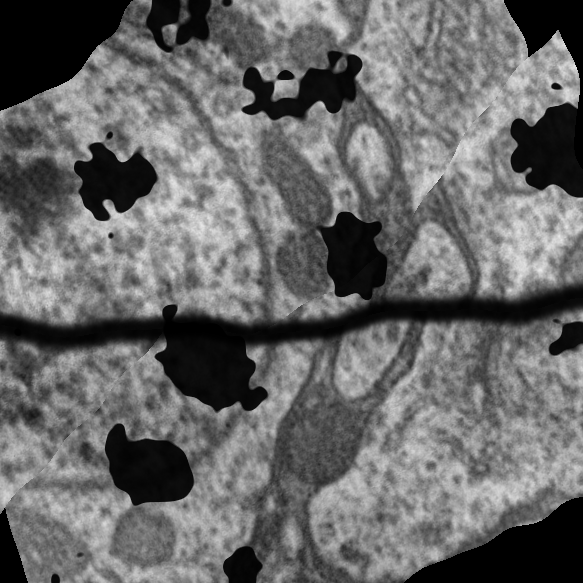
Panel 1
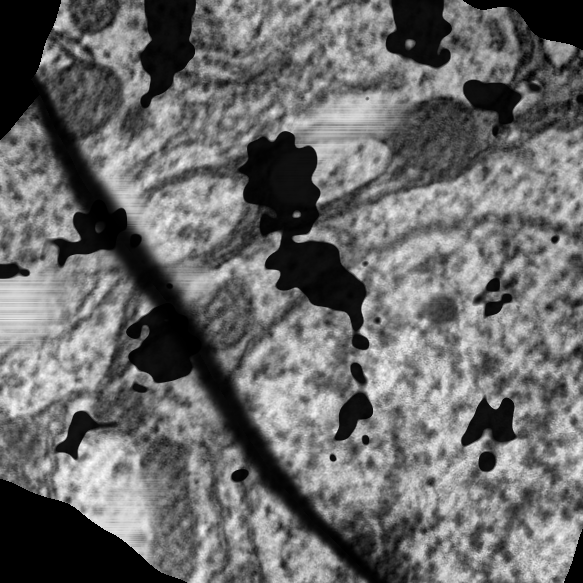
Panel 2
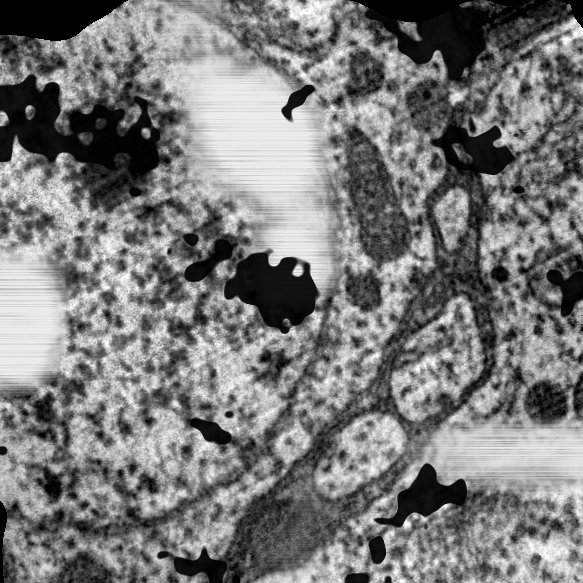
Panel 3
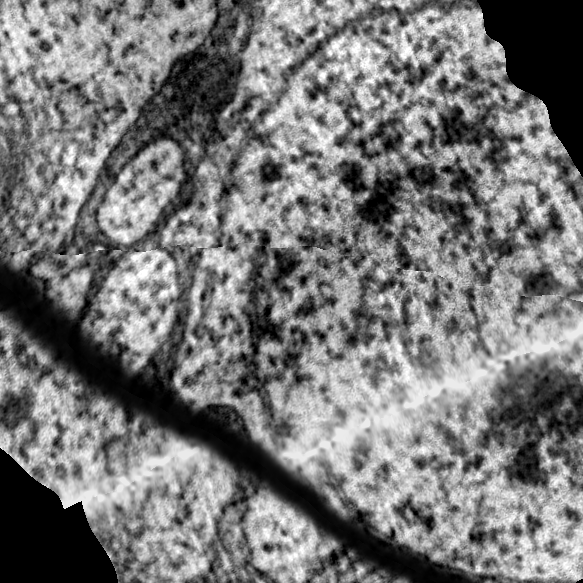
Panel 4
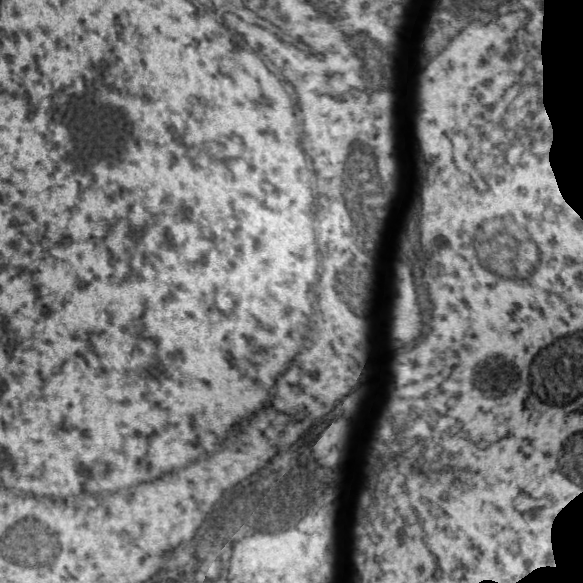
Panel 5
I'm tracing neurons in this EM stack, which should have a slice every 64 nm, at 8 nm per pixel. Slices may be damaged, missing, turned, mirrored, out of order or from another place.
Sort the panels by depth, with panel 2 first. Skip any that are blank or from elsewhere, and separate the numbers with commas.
2, 1, 5, 3, 4

